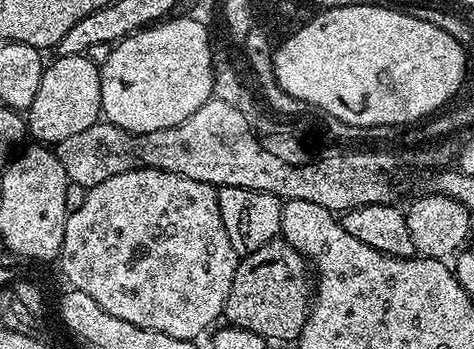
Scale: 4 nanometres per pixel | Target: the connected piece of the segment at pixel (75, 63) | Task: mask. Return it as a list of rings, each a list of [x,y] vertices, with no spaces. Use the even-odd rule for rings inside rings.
[[[85,54],[79,56],[56,56],[45,67],[42,86],[34,94],[34,102],[26,110],[26,132],[33,141],[44,146],[66,142],[73,134],[90,130],[90,126],[102,120],[102,78],[100,65]]]

